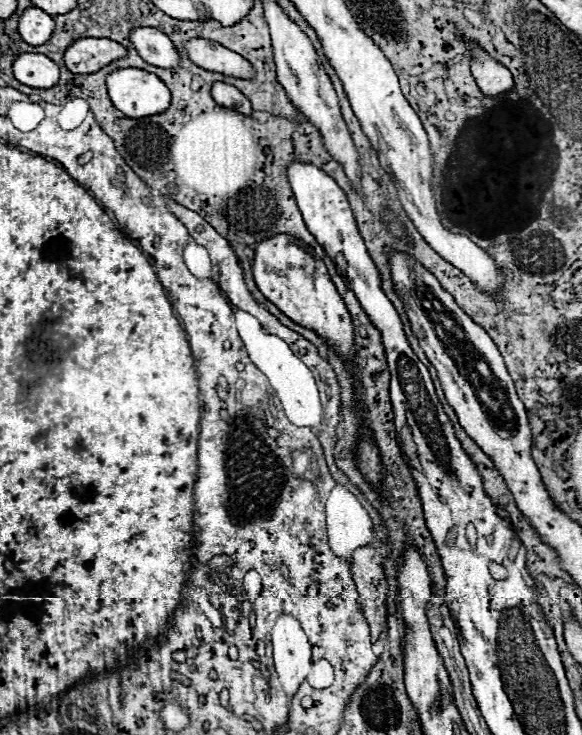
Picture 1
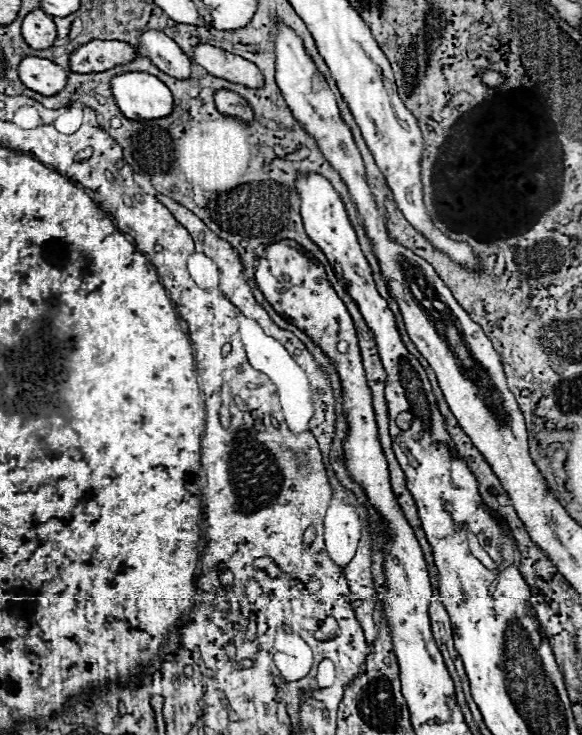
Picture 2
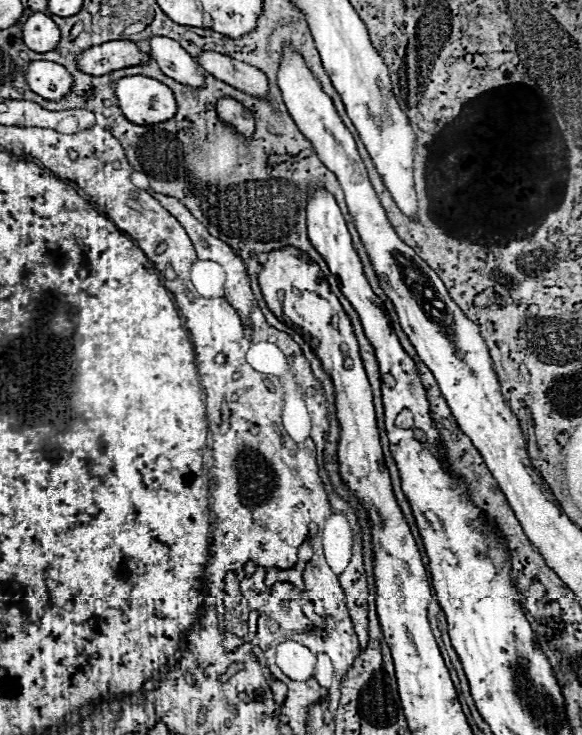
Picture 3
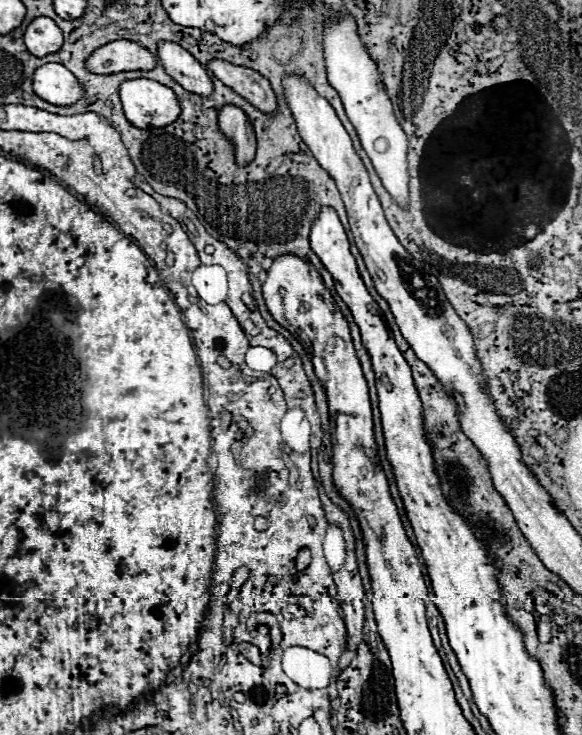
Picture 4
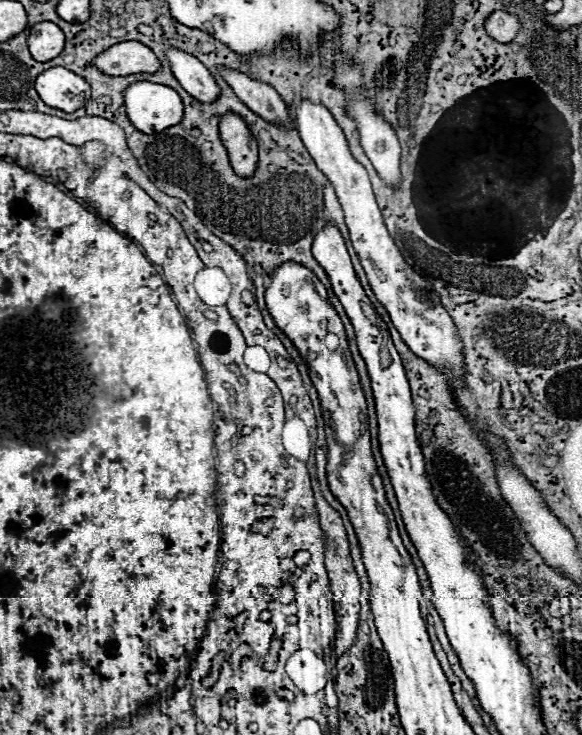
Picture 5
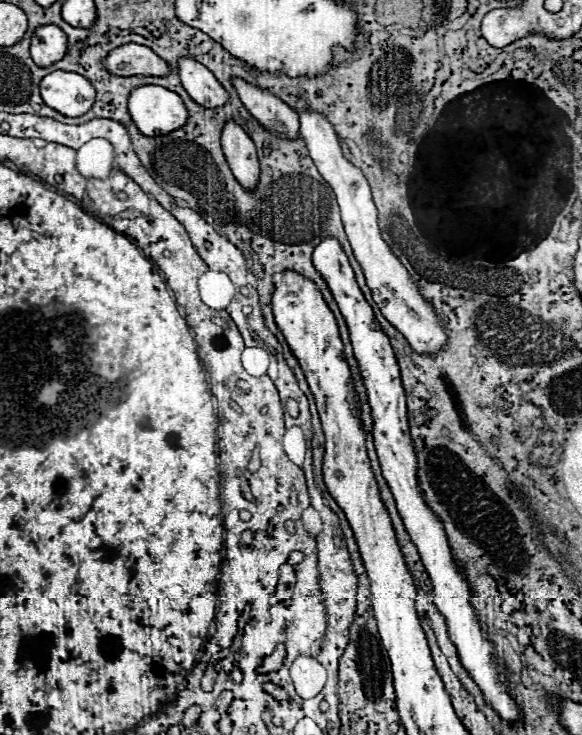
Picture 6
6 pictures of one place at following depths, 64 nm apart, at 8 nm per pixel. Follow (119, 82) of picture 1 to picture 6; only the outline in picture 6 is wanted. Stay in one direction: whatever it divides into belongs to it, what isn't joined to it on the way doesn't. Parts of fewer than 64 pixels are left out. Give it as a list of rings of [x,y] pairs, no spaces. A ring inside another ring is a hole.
[[[144,84],[130,92],[128,112],[144,136],[178,130],[188,118],[182,98],[176,92],[154,84]]]

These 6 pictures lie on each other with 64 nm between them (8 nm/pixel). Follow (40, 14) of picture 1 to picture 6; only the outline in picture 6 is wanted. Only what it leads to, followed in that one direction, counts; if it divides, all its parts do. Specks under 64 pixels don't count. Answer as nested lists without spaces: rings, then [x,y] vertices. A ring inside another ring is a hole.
[[[44,24],[34,30],[34,36],[30,40],[30,54],[38,66],[50,66],[62,60],[66,50],[66,34],[56,24]]]

